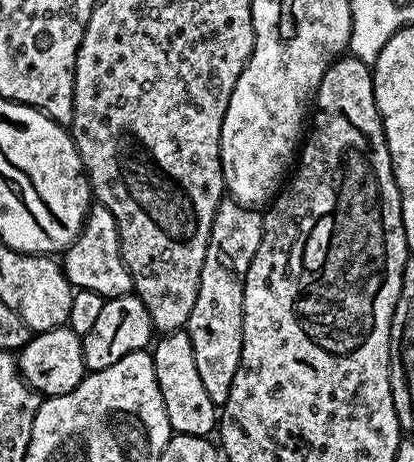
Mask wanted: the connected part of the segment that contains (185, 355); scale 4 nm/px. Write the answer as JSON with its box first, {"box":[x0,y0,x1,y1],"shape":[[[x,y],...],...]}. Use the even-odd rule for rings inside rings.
{"box":[151,329,218,438],"shape":[[[187,329],[176,330],[173,334],[163,335],[159,339],[161,342],[155,343],[156,350],[151,351],[154,360],[154,368],[158,376],[158,388],[162,392],[162,404],[166,404],[166,416],[170,420],[173,431],[186,436],[198,436],[208,438],[218,426],[218,407],[210,400],[210,395],[202,385],[202,380],[198,377],[198,364],[194,364],[194,344],[190,344],[190,336]]]}

